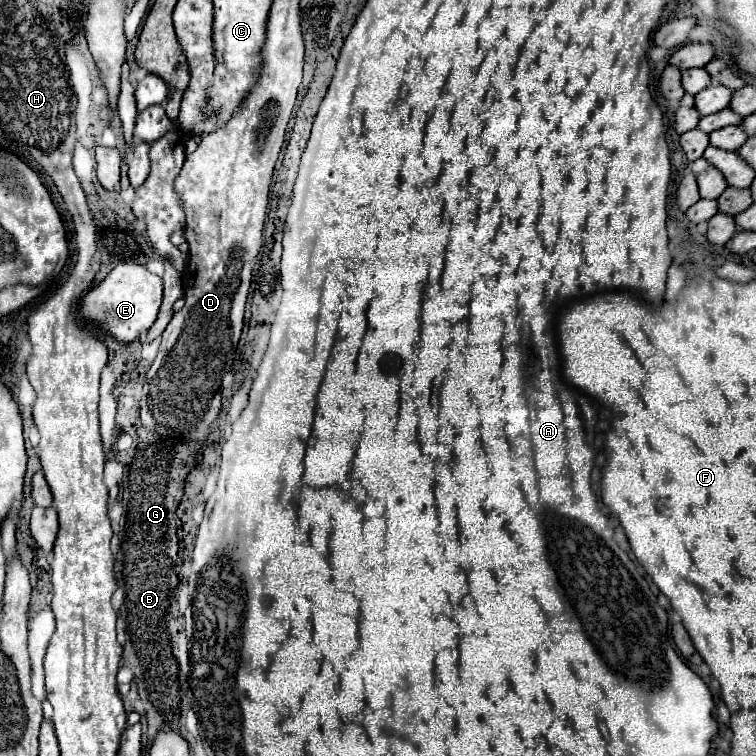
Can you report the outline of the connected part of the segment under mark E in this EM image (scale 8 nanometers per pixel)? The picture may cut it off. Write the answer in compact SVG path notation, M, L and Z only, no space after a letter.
M118 263L104 281L94 285L78 303L78 313L82 319L108 333L120 343L136 341L144 331L148 331L158 315L162 303L162 279L150 273L138 263Z

